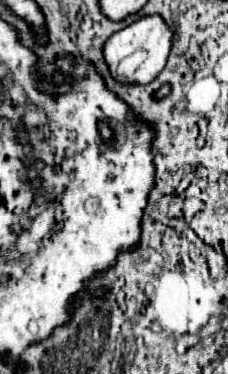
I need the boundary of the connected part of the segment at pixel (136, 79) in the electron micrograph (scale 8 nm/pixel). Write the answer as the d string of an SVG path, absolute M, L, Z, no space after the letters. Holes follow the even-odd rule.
M146 16L146 18L130 24L130 26L126 26L124 30L116 32L114 36L110 36L110 40L104 44L104 60L106 60L108 68L110 68L110 74L116 76L120 82L124 82L124 84L142 84L144 86L144 84L152 82L162 72L162 68L166 66L166 58L170 54L170 46L172 46L172 32L166 26L166 22L160 16ZM136 50L146 50L146 54L148 54L146 60L130 76L126 76L126 78L118 76L118 72L116 72L118 64L126 56L134 54Z

